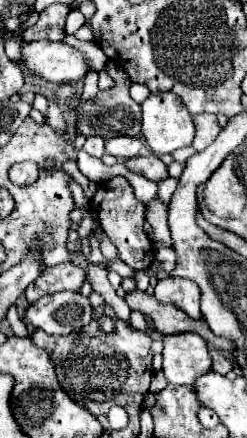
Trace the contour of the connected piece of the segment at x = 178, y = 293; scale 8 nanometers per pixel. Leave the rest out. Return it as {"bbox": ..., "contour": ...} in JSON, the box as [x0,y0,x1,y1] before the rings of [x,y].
{"bbox":[154,278,202,318],"contour":[[[162,278],[154,288],[154,296],[164,304],[180,306],[190,318],[202,318],[200,314],[200,290],[194,282],[184,278]]]}

